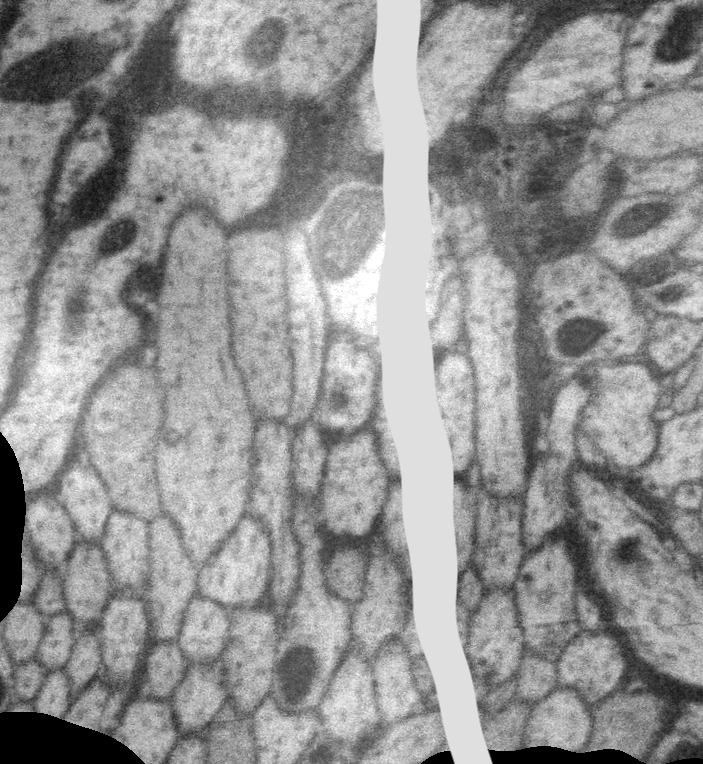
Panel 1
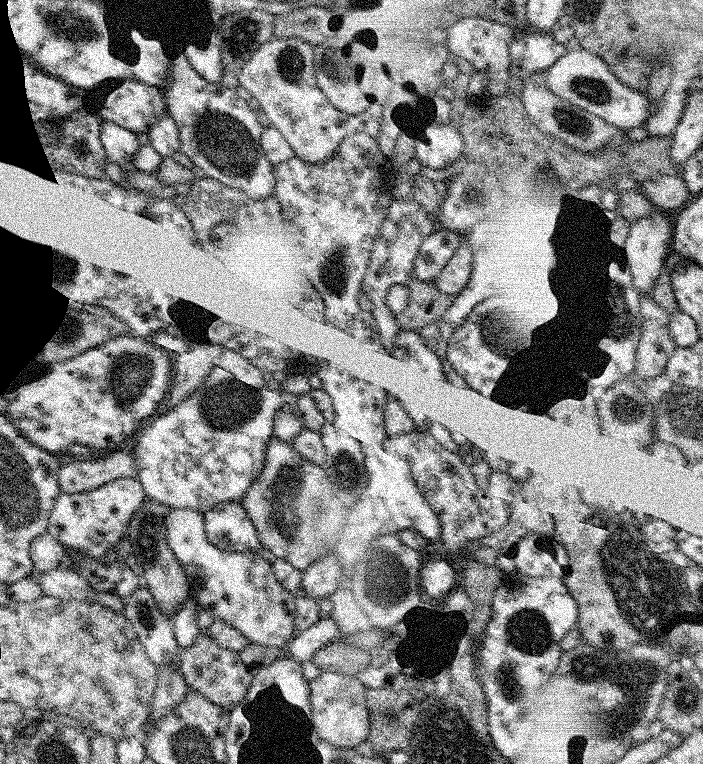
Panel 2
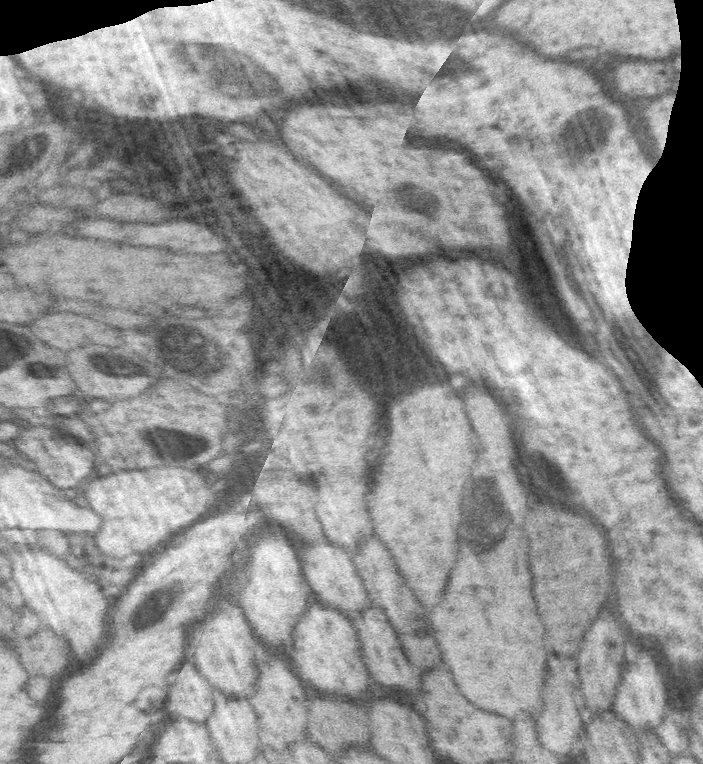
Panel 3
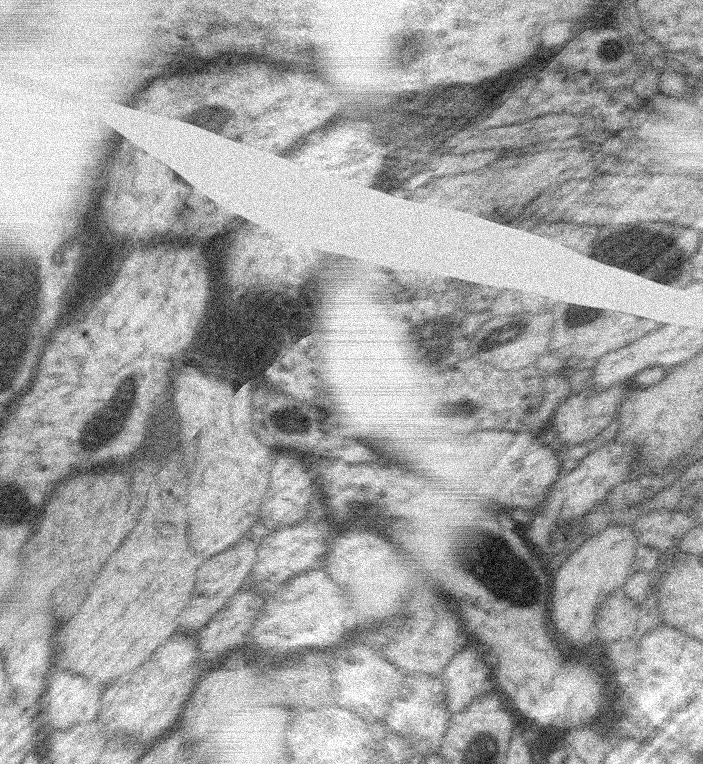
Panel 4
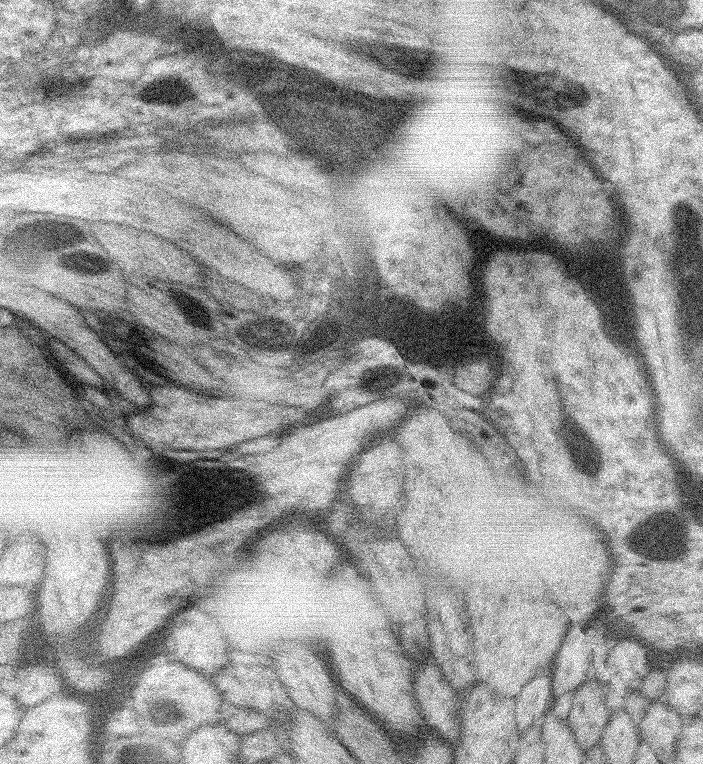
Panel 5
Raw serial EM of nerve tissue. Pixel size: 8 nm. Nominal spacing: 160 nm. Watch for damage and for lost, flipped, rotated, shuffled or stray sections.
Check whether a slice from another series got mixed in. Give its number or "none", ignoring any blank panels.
2

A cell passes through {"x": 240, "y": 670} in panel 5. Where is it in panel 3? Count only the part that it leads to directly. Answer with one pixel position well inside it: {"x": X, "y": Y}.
{"x": 232, "y": 728}

